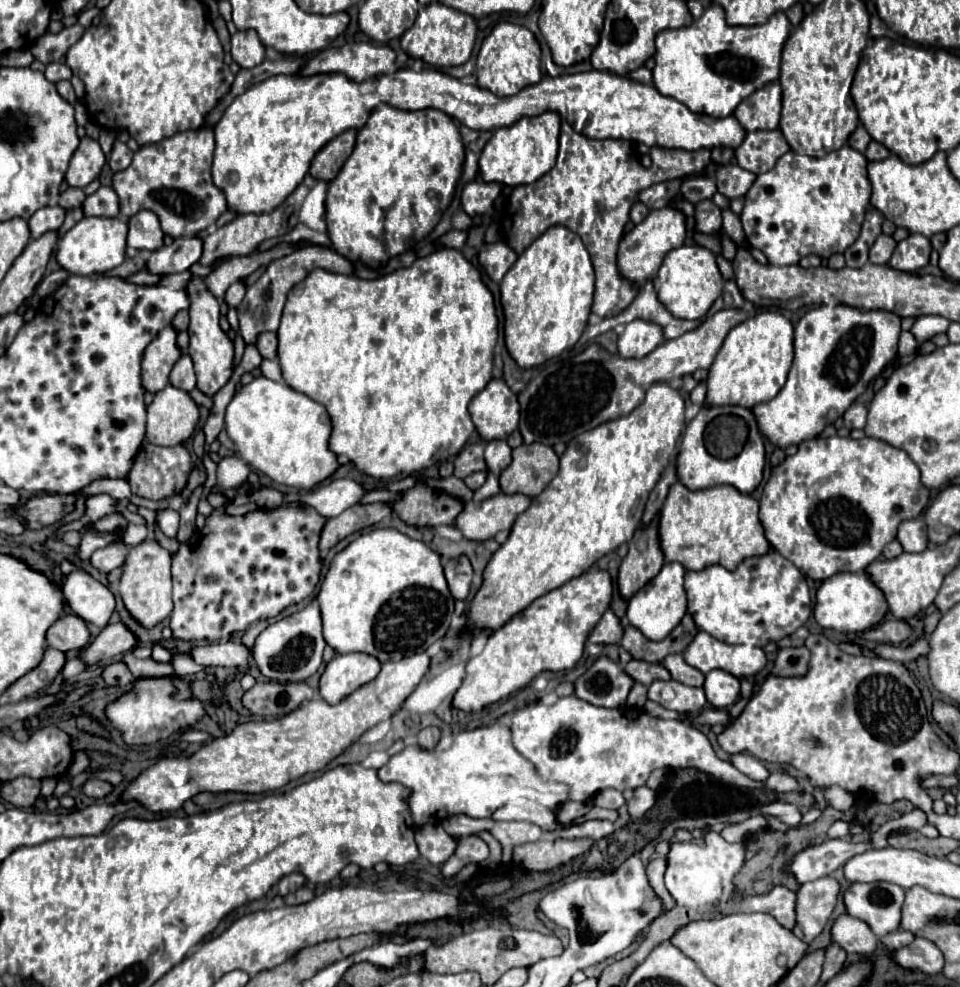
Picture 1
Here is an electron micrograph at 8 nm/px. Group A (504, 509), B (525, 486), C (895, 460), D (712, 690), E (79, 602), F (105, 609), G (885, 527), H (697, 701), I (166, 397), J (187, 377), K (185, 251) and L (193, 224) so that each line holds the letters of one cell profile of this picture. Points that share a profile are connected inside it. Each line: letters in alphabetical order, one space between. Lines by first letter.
A
B
C G
D
E F
H
I
J
K
L

